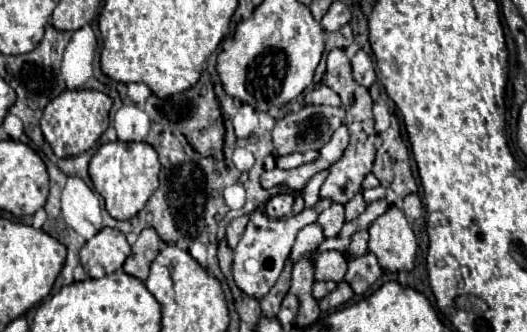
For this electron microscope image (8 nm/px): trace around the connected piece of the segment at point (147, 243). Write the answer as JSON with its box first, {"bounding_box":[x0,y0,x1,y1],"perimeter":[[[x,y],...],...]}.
{"bounding_box":[123,228,159,280],"perimeter":[[[145,228],[137,242],[131,246],[131,256],[125,260],[123,270],[139,280],[145,280],[149,276],[149,266],[153,262],[153,258],[159,254],[159,236],[153,228]]]}

